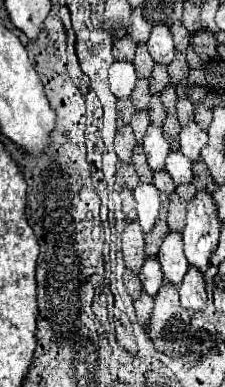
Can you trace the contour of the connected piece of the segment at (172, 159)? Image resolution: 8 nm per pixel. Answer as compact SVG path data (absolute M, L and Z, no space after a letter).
M170 151L166 157L166 171L172 175L176 185L190 183L192 179L192 163L184 157L182 151Z

